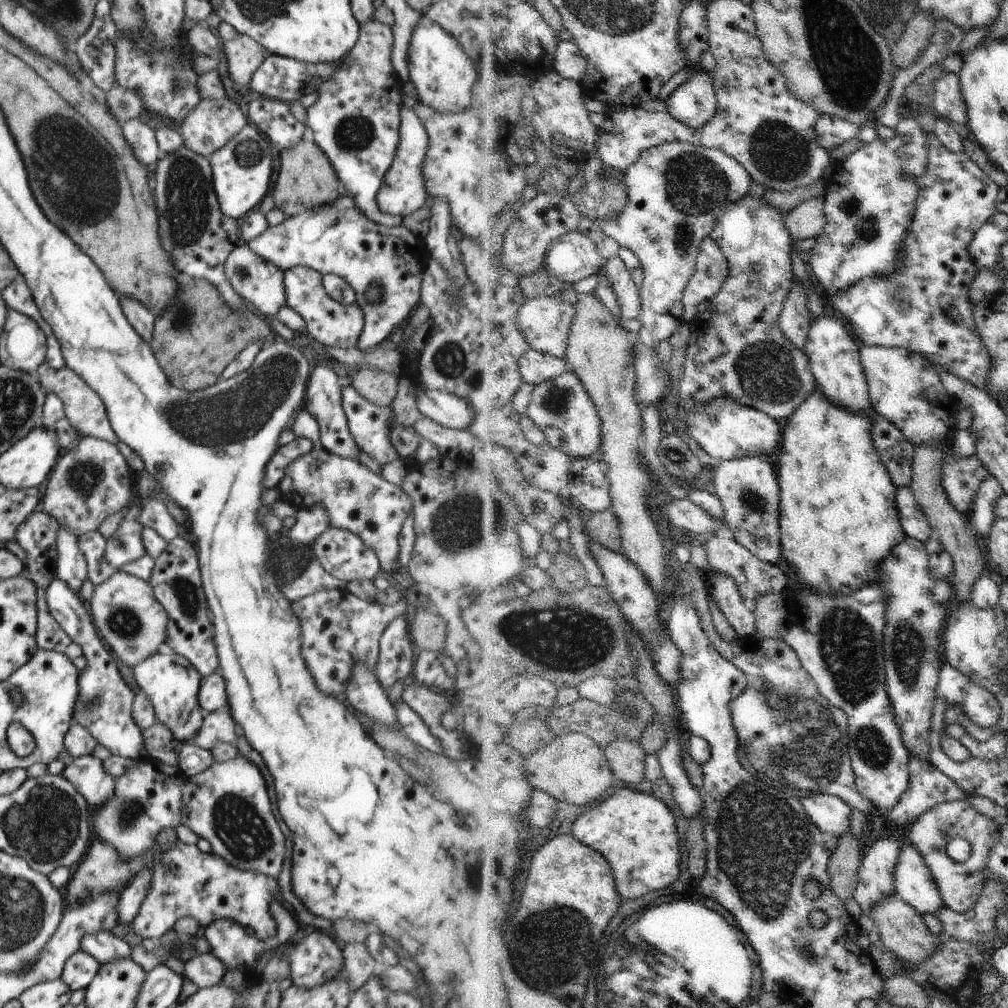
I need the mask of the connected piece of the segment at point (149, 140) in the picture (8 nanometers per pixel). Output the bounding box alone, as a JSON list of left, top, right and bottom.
[124,116,161,168]

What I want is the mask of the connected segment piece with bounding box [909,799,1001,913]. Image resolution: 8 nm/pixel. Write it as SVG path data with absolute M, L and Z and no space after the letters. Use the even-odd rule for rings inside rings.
M964 800L944 801L929 808L911 828L910 843L918 847L920 854L926 858L926 866L934 870L934 878L938 878L938 890L945 902L945 907L954 912L964 913L972 909L984 892L984 873L990 862L990 852L998 844L1001 837L1000 826L976 812L974 807ZM954 838L963 838L971 846L971 854L965 862L956 862L946 853L946 846Z

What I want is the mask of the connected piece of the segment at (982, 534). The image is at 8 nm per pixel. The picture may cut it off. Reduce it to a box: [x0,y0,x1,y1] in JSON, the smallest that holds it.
[968,474,1004,540]

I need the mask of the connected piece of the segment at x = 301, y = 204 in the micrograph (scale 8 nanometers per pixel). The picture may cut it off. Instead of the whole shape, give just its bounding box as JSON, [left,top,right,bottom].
[270,138,342,216]

